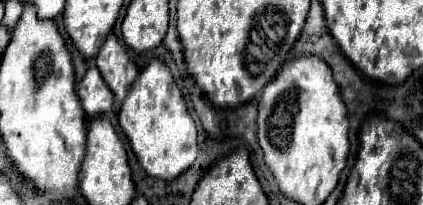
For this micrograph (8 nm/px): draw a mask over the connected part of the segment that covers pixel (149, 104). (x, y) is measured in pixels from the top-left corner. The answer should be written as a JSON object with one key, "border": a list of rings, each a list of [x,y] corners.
{"border":[[[151,59],[151,63],[139,73],[133,83],[133,93],[129,93],[125,105],[121,105],[119,125],[149,177],[171,181],[185,173],[197,157],[195,123],[187,113],[185,99],[177,89],[171,71],[161,59]]]}

